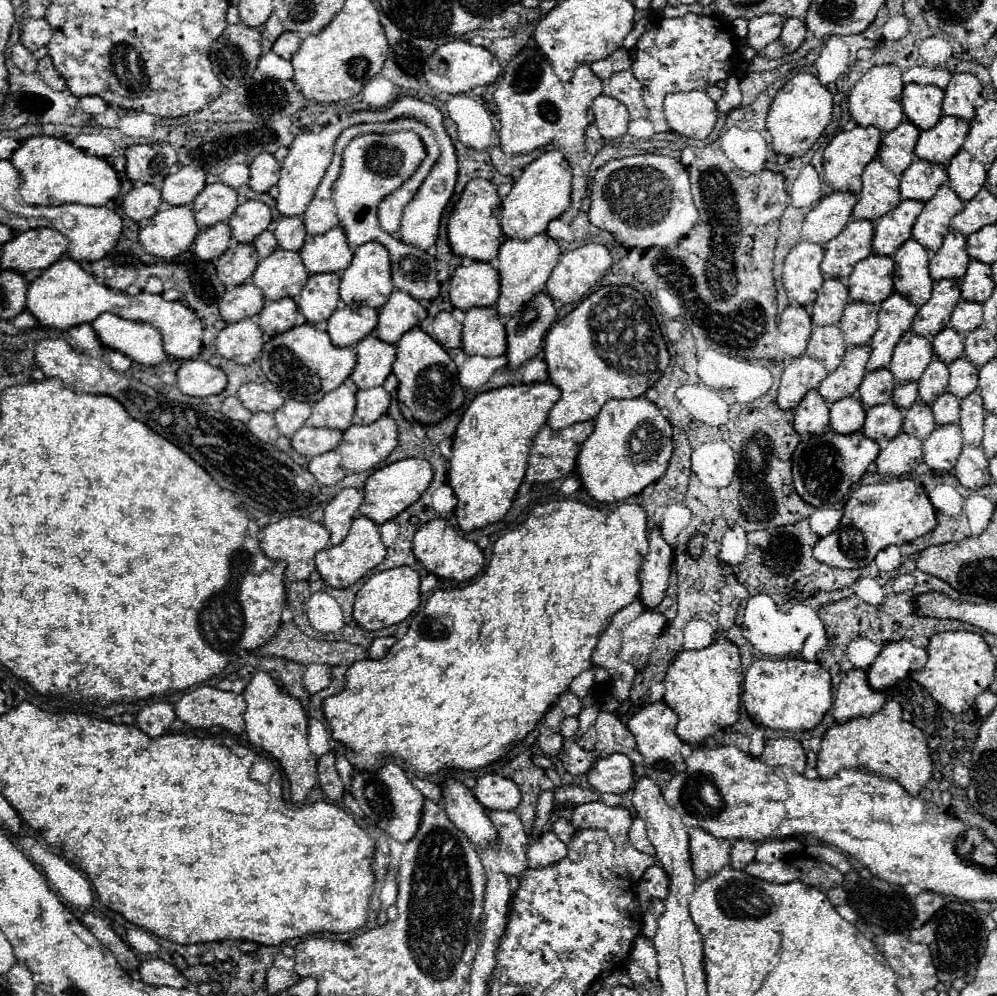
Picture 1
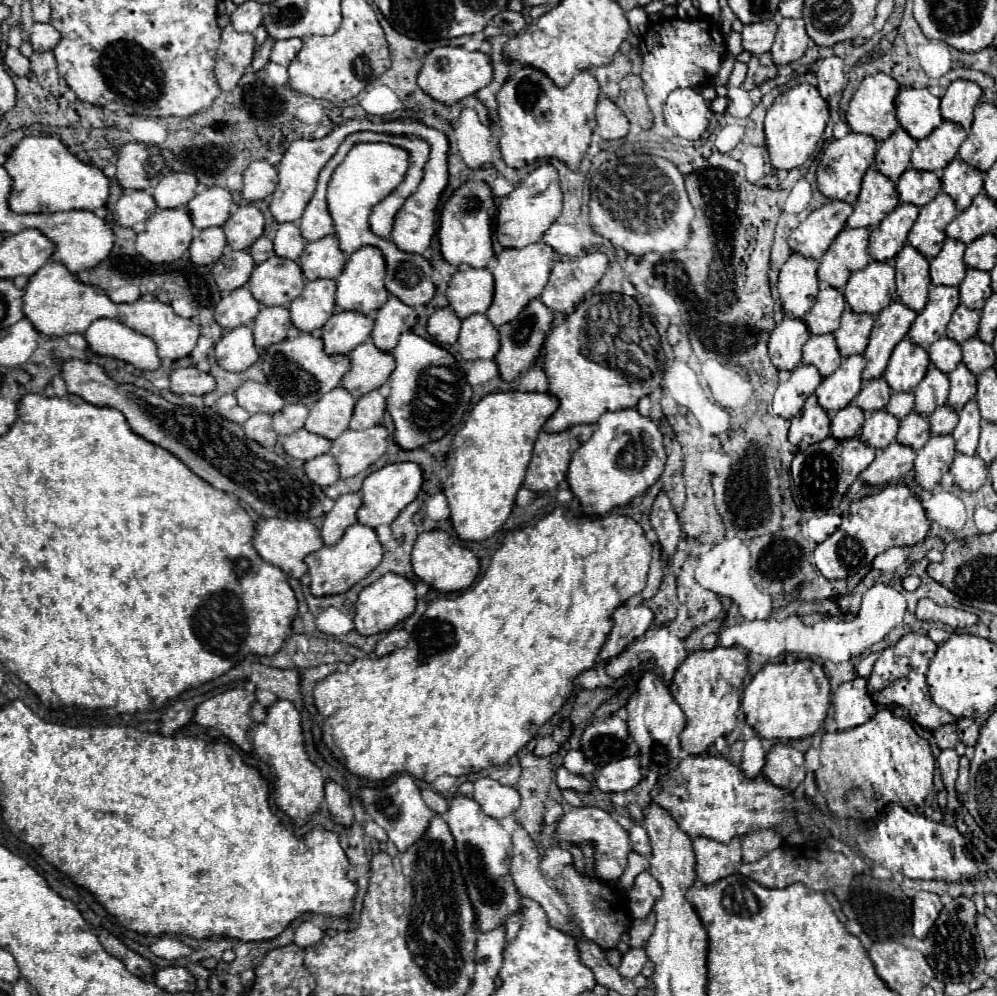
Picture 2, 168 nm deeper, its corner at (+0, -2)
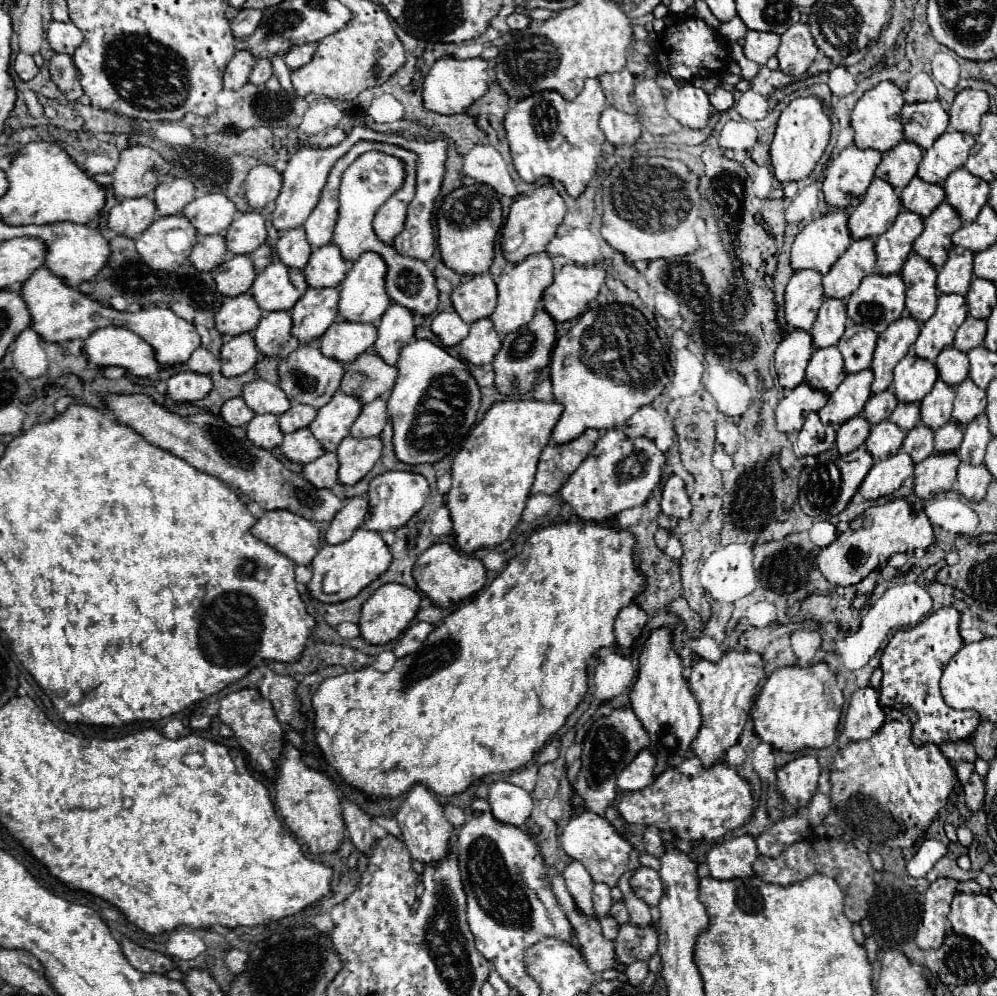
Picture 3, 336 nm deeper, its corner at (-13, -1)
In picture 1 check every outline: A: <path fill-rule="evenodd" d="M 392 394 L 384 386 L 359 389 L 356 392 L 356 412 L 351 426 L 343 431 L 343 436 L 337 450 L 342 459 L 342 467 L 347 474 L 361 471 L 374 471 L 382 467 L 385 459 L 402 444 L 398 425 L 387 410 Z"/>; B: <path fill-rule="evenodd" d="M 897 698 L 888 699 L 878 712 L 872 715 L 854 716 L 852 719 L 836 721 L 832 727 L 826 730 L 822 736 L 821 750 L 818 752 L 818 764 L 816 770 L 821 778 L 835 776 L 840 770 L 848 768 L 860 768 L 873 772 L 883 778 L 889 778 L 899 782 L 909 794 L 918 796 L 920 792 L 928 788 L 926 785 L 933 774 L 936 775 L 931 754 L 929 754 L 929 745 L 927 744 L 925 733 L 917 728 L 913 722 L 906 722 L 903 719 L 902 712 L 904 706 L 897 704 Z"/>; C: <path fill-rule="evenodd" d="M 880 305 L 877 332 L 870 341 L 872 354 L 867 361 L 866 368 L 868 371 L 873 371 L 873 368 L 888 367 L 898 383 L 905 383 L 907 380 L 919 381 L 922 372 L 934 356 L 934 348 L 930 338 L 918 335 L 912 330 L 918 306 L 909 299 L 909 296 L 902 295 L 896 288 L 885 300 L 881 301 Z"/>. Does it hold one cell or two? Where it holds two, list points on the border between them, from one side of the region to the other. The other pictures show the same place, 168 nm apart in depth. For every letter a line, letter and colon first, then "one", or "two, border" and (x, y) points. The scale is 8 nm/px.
A: two, border (386, 413), (370, 423), (352, 423)
B: one
C: two, border (911, 329), (907, 329), (896, 342), (892, 349), (888, 366)

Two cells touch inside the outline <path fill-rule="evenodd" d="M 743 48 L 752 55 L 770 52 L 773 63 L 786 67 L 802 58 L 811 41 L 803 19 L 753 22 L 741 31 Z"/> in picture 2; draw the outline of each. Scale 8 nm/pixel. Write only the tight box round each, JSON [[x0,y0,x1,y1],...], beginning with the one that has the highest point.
[[770,18,811,67],[741,19,778,56]]

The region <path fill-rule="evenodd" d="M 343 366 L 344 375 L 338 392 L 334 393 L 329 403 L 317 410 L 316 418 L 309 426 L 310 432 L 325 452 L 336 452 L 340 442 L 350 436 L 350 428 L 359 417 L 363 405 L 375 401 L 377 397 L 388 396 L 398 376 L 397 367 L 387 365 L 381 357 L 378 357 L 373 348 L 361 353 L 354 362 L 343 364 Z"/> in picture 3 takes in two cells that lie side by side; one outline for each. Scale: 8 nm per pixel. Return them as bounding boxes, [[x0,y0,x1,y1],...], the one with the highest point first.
[[339,348,398,405],[309,390,362,452]]

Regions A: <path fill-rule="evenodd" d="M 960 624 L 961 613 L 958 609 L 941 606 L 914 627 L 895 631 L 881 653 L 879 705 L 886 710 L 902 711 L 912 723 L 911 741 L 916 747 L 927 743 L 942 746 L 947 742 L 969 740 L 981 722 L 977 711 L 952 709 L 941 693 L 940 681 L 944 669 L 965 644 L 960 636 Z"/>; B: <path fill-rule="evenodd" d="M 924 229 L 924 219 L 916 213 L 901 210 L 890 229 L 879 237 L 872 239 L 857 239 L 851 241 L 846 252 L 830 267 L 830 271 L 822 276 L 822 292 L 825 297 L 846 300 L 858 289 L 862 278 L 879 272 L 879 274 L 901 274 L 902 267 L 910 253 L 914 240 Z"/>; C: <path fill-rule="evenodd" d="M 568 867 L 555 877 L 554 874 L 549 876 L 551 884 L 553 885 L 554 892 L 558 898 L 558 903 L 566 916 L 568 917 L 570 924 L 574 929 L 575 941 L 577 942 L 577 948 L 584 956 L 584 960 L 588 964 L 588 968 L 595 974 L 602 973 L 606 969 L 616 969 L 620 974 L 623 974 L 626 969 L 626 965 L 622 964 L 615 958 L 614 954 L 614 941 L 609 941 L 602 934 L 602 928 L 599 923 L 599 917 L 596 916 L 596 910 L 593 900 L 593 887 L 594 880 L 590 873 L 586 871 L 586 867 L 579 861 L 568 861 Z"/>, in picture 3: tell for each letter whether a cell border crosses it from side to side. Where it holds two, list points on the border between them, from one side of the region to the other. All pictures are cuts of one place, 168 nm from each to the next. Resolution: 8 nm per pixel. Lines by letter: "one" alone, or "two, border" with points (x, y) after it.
A: one
B: two, border (874, 241), (873, 250), (877, 271)
C: two, border (561, 874), (575, 908), (582, 914), (597, 917)

